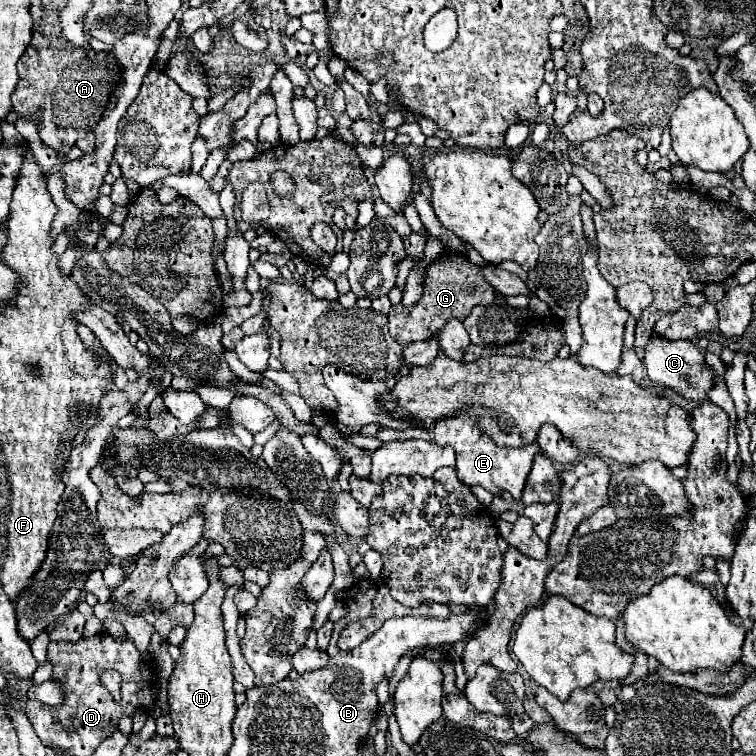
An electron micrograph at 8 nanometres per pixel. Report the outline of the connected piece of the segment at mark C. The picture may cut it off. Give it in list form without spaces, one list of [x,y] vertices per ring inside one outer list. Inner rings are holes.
[[[651,335],[649,343],[645,347],[645,367],[647,367],[647,375],[653,383],[659,385],[667,385],[671,389],[675,389],[681,397],[685,399],[695,399],[695,401],[705,401],[707,399],[707,391],[713,387],[713,373],[709,371],[709,367],[705,365],[703,353],[695,347],[693,341],[671,341],[659,335]],[[689,381],[697,381],[697,395],[695,389],[691,389]]]

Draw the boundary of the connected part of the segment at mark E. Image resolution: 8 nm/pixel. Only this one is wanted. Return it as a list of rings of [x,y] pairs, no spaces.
[[[475,407],[475,409],[467,409],[459,415],[451,415],[451,417],[443,417],[433,425],[433,439],[439,445],[451,445],[457,453],[457,475],[463,483],[467,485],[481,485],[487,491],[491,491],[493,495],[501,493],[501,491],[509,491],[517,501],[521,499],[523,487],[525,487],[525,479],[527,473],[531,471],[533,465],[533,457],[539,453],[539,443],[531,443],[527,447],[499,447],[495,445],[495,441],[479,429],[477,425],[477,417],[487,411],[491,417],[497,419],[499,427],[507,429],[511,427],[511,421],[505,417],[503,411],[493,411],[489,407]]]

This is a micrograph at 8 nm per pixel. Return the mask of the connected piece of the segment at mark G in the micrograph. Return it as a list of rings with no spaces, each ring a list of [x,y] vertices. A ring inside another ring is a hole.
[[[445,247],[437,259],[427,267],[425,279],[423,279],[423,295],[417,303],[405,307],[395,305],[389,311],[389,333],[399,345],[425,341],[435,335],[447,325],[451,319],[463,321],[471,315],[471,309],[477,305],[491,305],[495,301],[493,287],[487,283],[487,279],[481,273],[481,265],[475,265],[467,259],[467,255],[457,253],[449,247]]]

